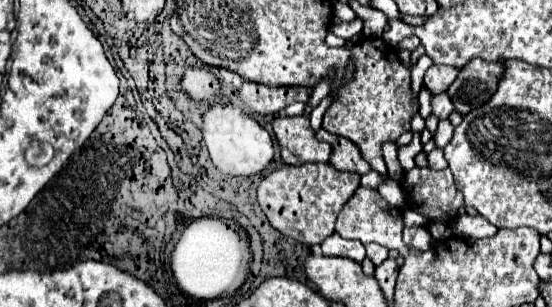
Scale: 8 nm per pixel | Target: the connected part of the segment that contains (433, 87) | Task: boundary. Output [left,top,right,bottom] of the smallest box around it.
[424,66,458,94]

